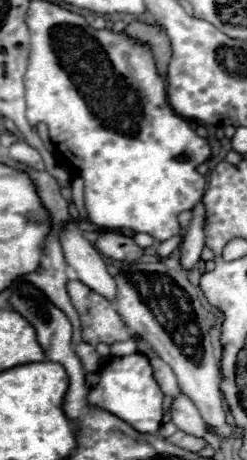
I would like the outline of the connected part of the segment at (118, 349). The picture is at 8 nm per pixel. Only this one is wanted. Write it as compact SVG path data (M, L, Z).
M130 339L124 342L118 342L110 347L112 357L121 357L132 354L137 351L136 343L134 339Z

